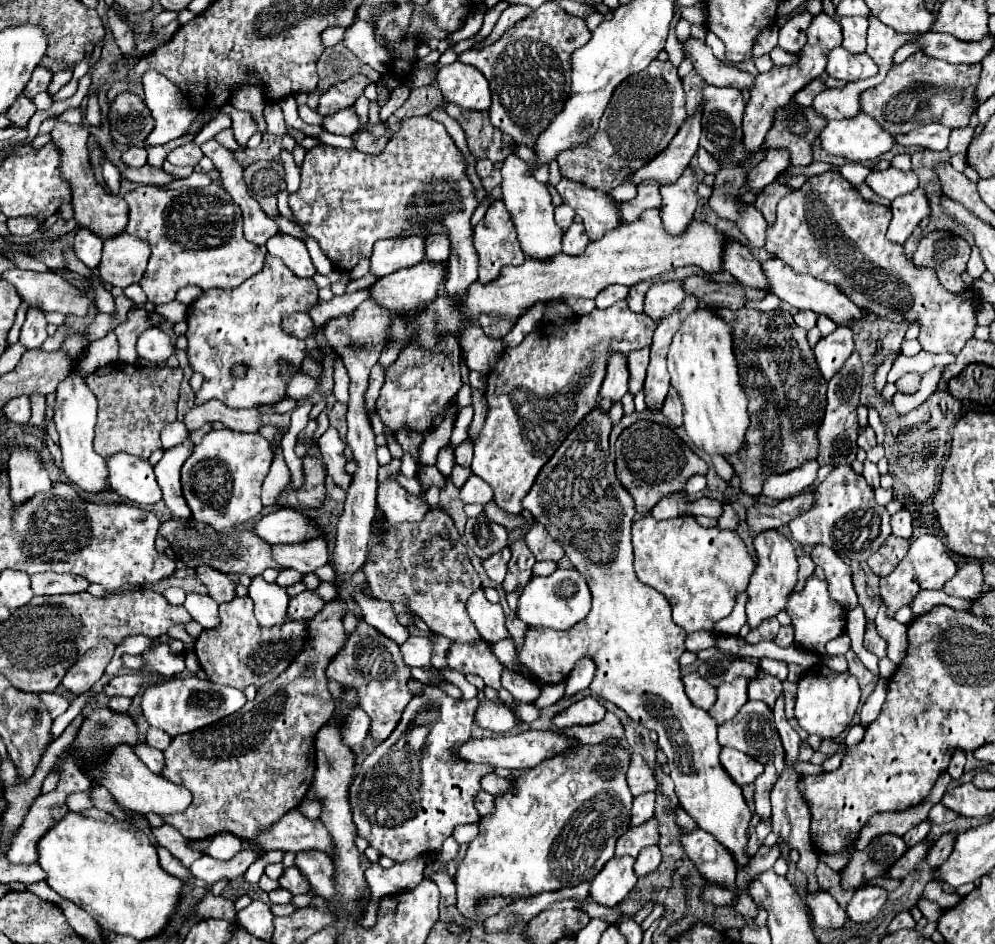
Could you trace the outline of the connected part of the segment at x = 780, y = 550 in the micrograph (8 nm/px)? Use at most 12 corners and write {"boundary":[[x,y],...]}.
{"boundary":[[778,530],[754,538],[746,588],[750,628],[784,610],[798,582],[794,546]]}

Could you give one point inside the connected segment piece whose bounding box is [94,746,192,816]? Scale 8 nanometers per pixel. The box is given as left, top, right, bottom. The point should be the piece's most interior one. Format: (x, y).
(133, 786)

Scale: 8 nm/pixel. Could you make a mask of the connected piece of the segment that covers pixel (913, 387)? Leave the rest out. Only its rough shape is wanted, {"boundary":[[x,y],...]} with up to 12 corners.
{"boundary":[[906,374],[896,382],[902,394],[916,394],[920,388],[918,374]]}

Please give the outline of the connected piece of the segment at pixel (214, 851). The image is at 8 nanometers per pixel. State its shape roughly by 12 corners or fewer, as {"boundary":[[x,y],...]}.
{"boundary":[[218,834],[206,850],[216,860],[230,860],[242,850],[240,838]]}

